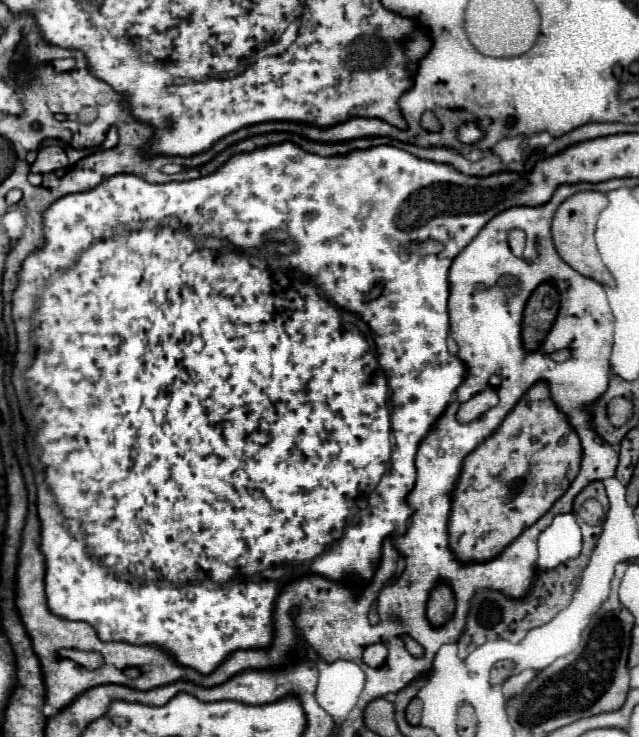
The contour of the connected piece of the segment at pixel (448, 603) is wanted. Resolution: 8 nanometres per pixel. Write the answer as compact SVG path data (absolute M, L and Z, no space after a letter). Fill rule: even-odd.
M440 583L432 589L428 599L428 619L434 627L444 625L454 615L454 593L452 587Z

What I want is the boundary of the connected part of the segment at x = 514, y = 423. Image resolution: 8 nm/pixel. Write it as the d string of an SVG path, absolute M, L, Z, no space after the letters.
M536 383L502 425L482 445L478 445L466 459L458 487L452 493L452 513L448 521L450 547L460 561L488 561L496 557L508 543L512 543L526 527L534 525L552 503L566 493L574 477L578 475L582 459L582 447L576 431L566 421L566 415L550 399L546 383Z

